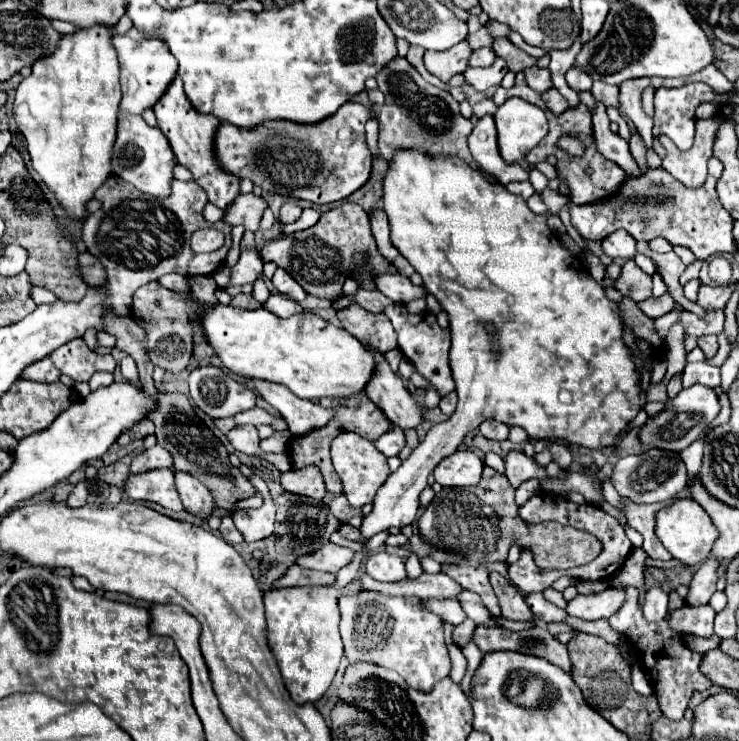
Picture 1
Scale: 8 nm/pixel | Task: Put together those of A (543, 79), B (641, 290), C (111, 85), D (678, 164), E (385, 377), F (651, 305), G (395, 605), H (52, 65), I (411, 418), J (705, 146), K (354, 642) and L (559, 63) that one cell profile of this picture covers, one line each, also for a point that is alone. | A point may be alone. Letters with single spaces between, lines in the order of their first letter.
A
B
C H
D J
E I
F
G K
L

